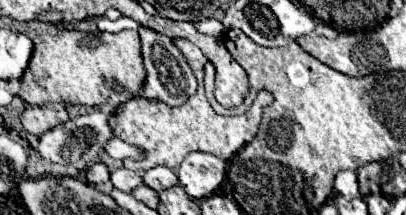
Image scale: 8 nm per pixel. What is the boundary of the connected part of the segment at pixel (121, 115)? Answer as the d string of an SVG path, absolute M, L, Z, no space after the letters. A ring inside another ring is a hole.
M175 38L175 46L183 52L185 60L189 62L189 66L199 82L199 90L183 106L167 106L159 100L147 100L143 96L135 96L135 98L127 100L125 104L119 104L111 112L109 124L115 132L115 136L119 136L123 142L127 142L143 152L139 160L133 160L133 158L123 160L123 166L129 170L145 172L159 164L175 170L183 162L183 158L193 150L209 152L209 154L219 156L221 160L229 160L233 154L237 154L239 148L243 148L245 144L249 144L255 138L255 132L261 122L261 110L263 110L263 106L273 102L271 92L261 90L255 98L255 104L251 104L251 108L245 114L241 114L241 116L217 114L211 108L211 104L207 102L205 92L203 92L203 66L207 64L207 58L189 40Z

